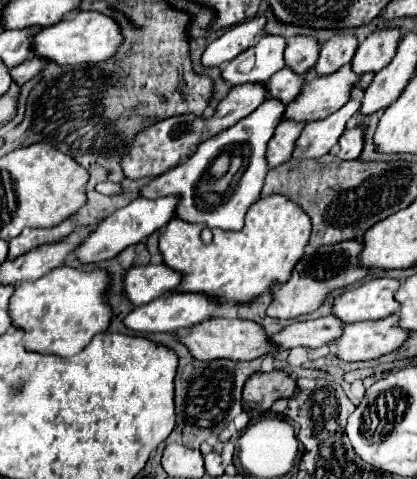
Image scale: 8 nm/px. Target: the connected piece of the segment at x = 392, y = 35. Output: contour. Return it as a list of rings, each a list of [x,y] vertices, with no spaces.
[[[382,28],[374,30],[356,50],[352,68],[356,74],[366,74],[366,72],[378,72],[396,54],[400,42],[400,28]]]

